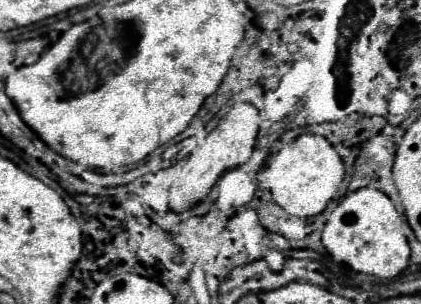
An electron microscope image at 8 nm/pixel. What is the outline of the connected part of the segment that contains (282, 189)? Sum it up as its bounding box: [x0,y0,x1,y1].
[263,132,345,216]

